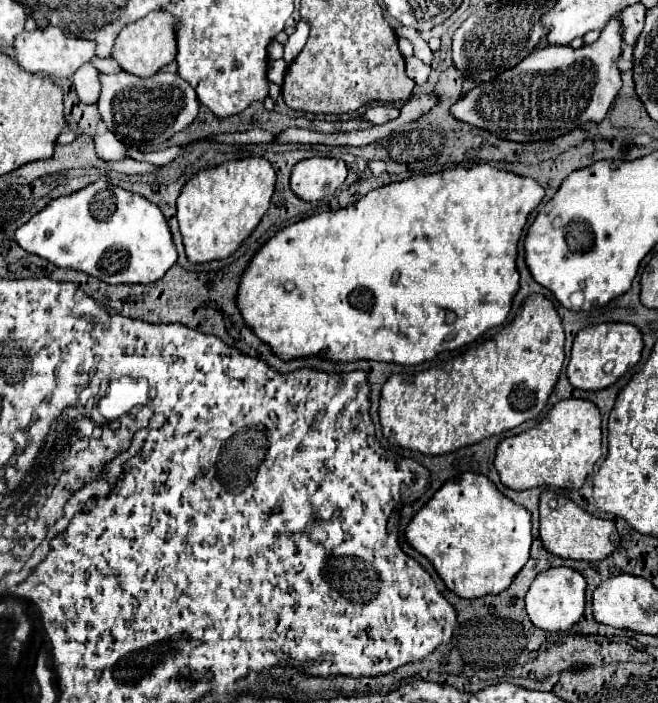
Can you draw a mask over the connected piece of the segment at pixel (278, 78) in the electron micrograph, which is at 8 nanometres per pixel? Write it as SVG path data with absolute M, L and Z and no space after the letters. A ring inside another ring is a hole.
M283 59L271 61L267 69L267 78L275 81L275 83L281 83L281 81L284 81L287 69L288 65Z

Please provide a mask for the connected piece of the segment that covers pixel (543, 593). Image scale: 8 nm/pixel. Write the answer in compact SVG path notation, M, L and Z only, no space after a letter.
M557 567L557 569L539 573L533 579L531 589L525 595L525 607L527 607L529 619L539 629L545 629L545 631L571 629L581 619L583 609L585 609L585 579L583 579L583 575L569 567Z

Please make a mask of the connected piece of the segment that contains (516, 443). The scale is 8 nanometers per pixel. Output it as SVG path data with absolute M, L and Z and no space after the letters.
M563 399L533 429L503 439L497 445L495 467L499 471L501 483L515 491L525 491L541 485L577 491L585 483L587 475L593 473L593 467L599 457L601 457L599 409L585 399Z

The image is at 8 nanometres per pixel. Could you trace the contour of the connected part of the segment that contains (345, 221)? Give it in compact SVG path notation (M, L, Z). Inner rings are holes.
M475 165L471 169L453 167L433 175L417 175L399 183L389 183L379 189L369 191L365 197L355 201L353 205L311 215L295 225L281 229L275 237L271 237L253 257L239 285L239 309L245 317L245 323L255 331L255 335L269 343L273 353L285 357L287 361L293 357L309 357L309 355L327 355L335 361L357 361L357 359L377 359L399 365L417 365L433 359L441 351L455 351L463 345L479 339L487 329L501 325L509 311L513 297L519 289L519 271L515 265L517 245L521 239L521 231L527 223L529 213L543 201L545 189L531 177L519 177L509 171L495 169L491 165Z

